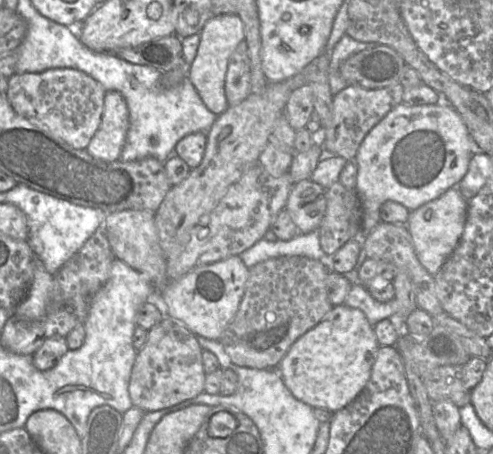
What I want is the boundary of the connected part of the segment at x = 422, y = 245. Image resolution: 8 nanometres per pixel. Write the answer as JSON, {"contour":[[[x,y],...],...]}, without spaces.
{"contour":[[[457,187],[448,189],[439,198],[410,211],[406,223],[414,243],[416,256],[425,269],[435,275],[452,255],[465,229],[468,200]]]}

